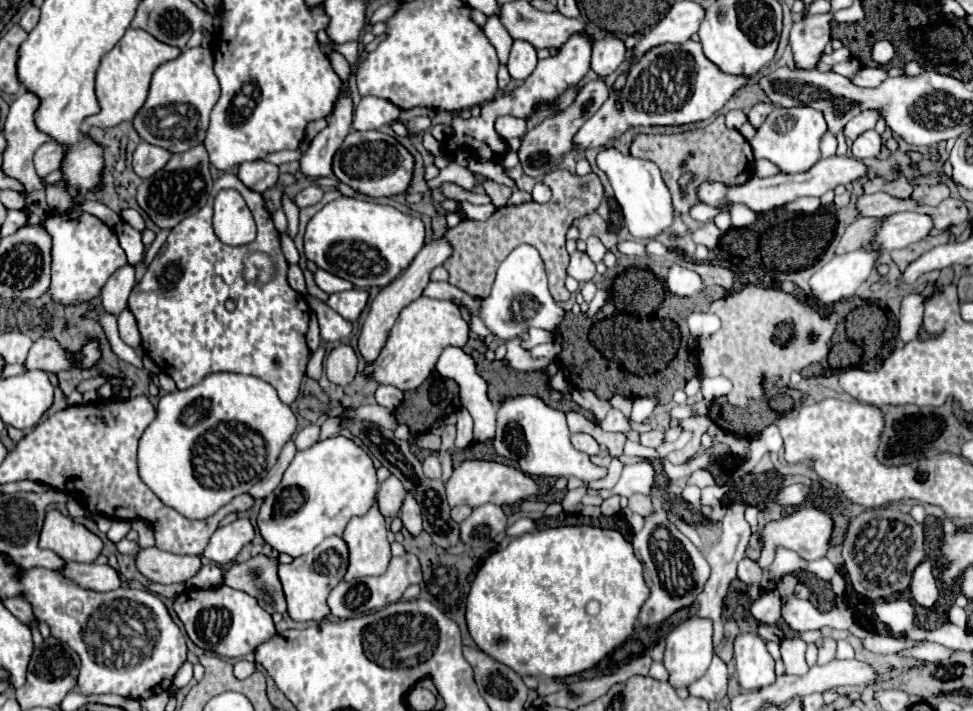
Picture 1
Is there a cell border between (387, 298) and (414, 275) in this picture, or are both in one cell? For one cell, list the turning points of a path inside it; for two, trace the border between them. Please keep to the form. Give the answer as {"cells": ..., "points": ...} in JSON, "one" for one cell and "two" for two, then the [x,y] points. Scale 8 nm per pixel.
{"cells":"one","points":[[402,291]]}

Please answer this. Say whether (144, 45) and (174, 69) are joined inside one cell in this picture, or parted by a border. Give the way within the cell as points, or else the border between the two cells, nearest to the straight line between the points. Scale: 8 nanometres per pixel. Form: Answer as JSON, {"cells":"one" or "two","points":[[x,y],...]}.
{"cells":"two","points":[[131,124],[137,112],[142,109],[143,104],[146,102],[155,70],[161,64],[178,58],[181,55],[182,49]]}

